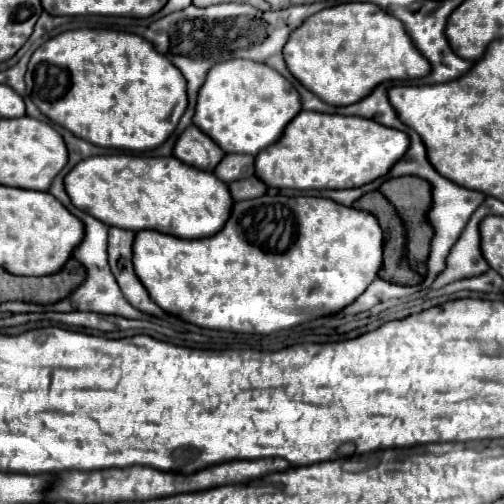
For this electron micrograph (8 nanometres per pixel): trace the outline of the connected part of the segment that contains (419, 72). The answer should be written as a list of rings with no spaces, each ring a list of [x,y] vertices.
[[[342,3],[314,13],[290,33],[282,55],[288,71],[330,105],[352,105],[388,79],[420,79],[430,73],[402,23],[372,3]]]

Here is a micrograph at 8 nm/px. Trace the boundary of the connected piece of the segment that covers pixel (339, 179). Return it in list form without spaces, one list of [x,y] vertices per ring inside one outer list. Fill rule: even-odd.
[[[304,111],[284,137],[256,155],[256,177],[280,189],[352,189],[382,175],[406,153],[408,135],[372,119]]]

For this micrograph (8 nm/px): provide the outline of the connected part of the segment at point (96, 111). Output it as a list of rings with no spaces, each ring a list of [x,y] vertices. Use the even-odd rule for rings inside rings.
[[[66,31],[38,47],[26,71],[26,95],[54,123],[100,147],[148,151],[162,145],[186,109],[186,81],[154,47],[122,31]]]

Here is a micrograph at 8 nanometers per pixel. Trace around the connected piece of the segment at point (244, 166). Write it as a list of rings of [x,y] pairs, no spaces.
[[[224,155],[224,159],[214,169],[214,175],[224,183],[232,183],[240,177],[250,177],[254,175],[254,157],[252,155]]]

